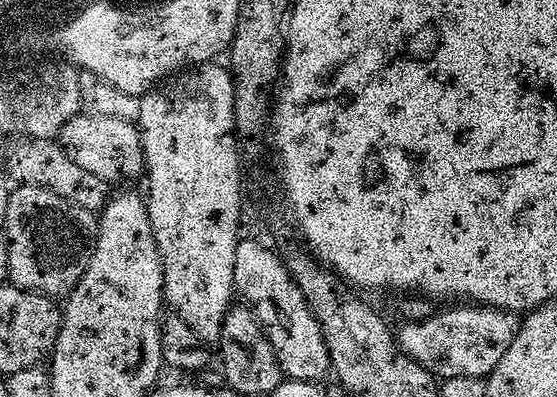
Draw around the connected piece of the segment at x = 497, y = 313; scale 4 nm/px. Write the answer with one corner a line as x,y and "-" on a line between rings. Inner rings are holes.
466,307
470,308
450,308
447,312
435,311
420,320
407,319
406,325
396,332
399,349
442,380
489,376
496,362
504,358
504,350
512,346
512,338
516,338
518,333
520,316
517,312
506,312
502,308

